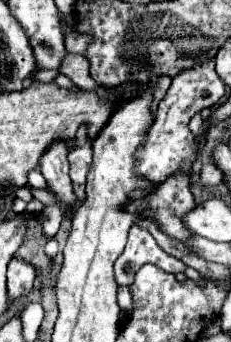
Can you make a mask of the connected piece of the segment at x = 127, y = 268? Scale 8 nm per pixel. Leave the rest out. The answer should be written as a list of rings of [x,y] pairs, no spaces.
[[[132,225],[126,249],[122,251],[122,255],[118,257],[118,261],[114,265],[118,285],[132,285],[136,271],[144,263],[152,263],[168,273],[180,273],[186,269],[186,265],[182,261],[164,253],[146,229]]]

